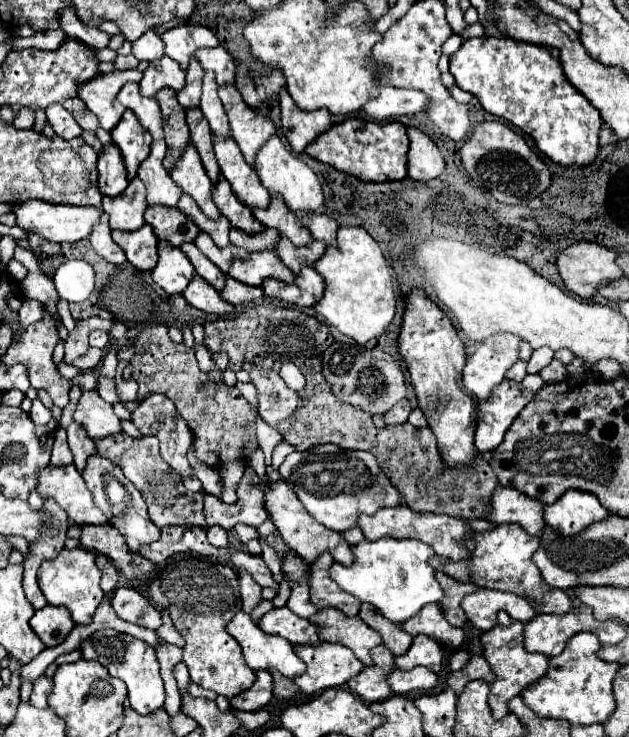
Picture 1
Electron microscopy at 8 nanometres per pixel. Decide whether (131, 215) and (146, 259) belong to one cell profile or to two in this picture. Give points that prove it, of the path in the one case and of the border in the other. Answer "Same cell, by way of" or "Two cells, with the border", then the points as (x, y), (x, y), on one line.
Two cells, with the border (112, 231), (126, 230), (127, 232), (132, 232), (133, 230), (138, 230), (139, 228), (141, 228), (141, 226), (143, 226), (143, 224), (146, 223)

